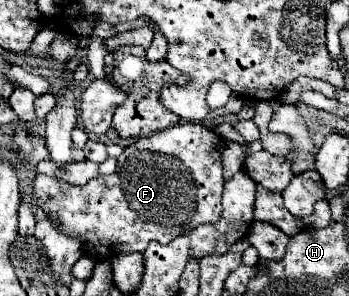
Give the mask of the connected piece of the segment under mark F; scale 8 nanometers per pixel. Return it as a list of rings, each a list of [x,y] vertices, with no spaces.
[[[177,124],[127,146],[117,158],[117,170],[109,176],[97,176],[79,188],[47,174],[37,174],[33,194],[45,214],[59,224],[61,232],[83,240],[85,252],[89,252],[91,258],[109,260],[109,254],[143,252],[151,240],[169,244],[173,238],[197,228],[199,224],[217,222],[221,218],[221,192],[225,182],[221,156],[225,146],[227,142],[203,124]]]

